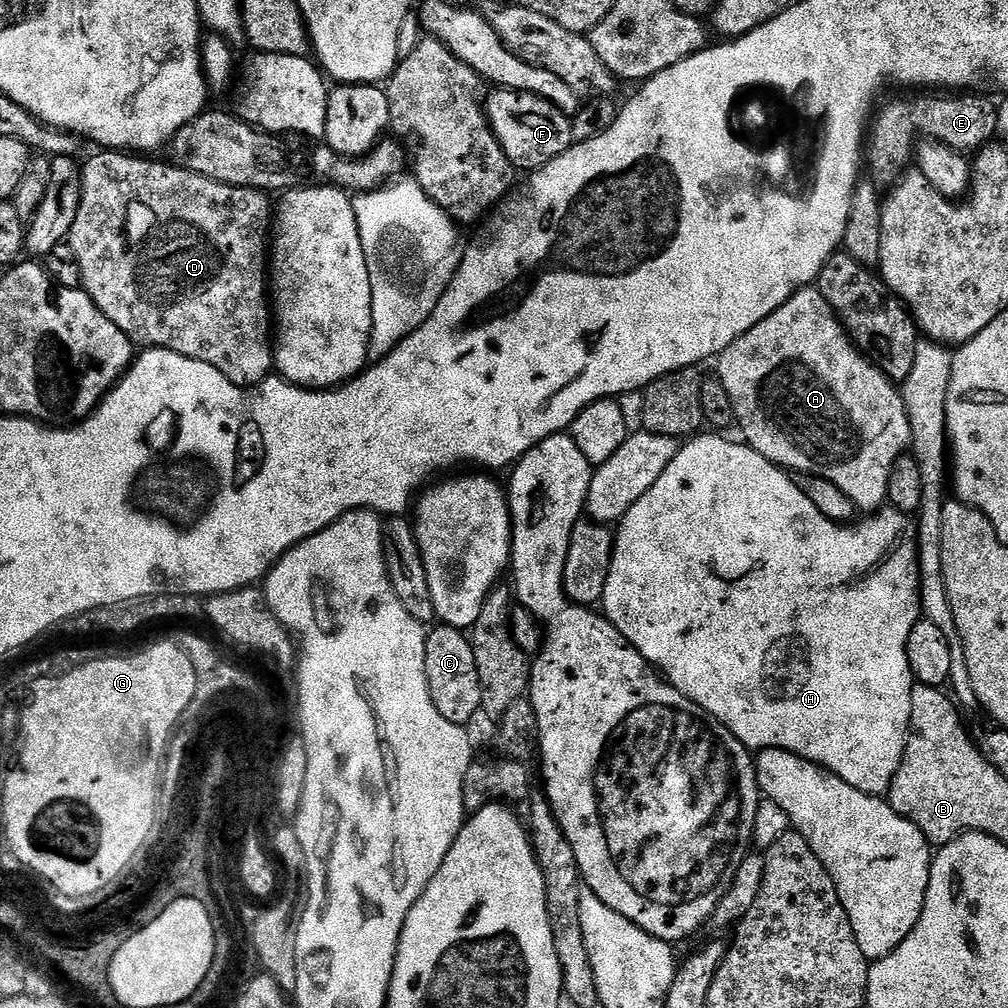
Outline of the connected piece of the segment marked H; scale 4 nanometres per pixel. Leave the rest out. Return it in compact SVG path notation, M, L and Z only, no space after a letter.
M697 434L687 442L681 443L674 462L670 462L670 466L666 466L666 470L662 470L662 478L658 478L658 482L654 482L654 486L650 486L650 490L646 490L646 494L642 494L642 498L638 498L638 502L634 502L634 506L630 506L628 513L618 521L618 527L614 532L616 545L612 551L610 574L606 578L606 590L602 601L602 614L618 630L618 634L622 634L622 638L626 638L630 647L638 650L638 654L642 654L642 658L646 658L646 662L651 664L669 684L673 684L683 696L690 698L690 702L694 702L699 708L706 710L706 714L710 714L722 726L726 726L726 730L730 730L730 734L734 734L734 738L738 738L738 742L745 744L748 749L777 748L793 752L834 774L838 774L838 778L842 778L842 782L850 782L850 786L854 786L854 790L862 790L871 796L883 797L892 784L894 774L904 757L904 747L908 741L908 723L912 713L910 698L914 687L914 677L910 670L910 662L906 658L906 642L910 638L910 630L914 630L914 626L922 618L920 571L916 557L916 520L907 512L899 512L897 508L885 506L853 523L836 524L830 518L826 518L826 514L822 514L822 510L818 510L818 506L814 506L814 502L810 502L810 498L806 498L806 494L802 494L802 490L798 490L795 479L785 469L779 468L777 464L770 462L762 454L749 448L747 443L735 444L732 440L723 440L720 437L723 435L720 434L704 435Z

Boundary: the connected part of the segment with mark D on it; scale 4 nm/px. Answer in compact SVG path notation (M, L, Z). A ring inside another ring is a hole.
M100 150L97 156L92 156L88 161L83 161L82 171L80 174L80 209L78 210L78 218L74 222L74 226L70 230L67 243L74 250L74 258L78 258L78 270L80 271L80 283L88 297L98 306L98 310L102 310L102 314L106 314L106 318L110 318L110 322L114 322L114 326L118 326L118 330L122 330L137 345L149 348L165 348L174 354L182 354L191 360L198 362L206 362L210 366L218 369L222 375L228 377L231 384L238 384L242 388L251 388L260 384L263 380L269 379L270 373L274 368L274 320L270 315L270 304L266 299L266 277L270 272L270 229L274 224L274 204L268 201L269 193L258 188L239 188L237 184L224 184L220 180L211 180L197 172L191 172L187 166L177 166L175 163L155 164L155 159L145 158L140 154L125 154L120 150Z

